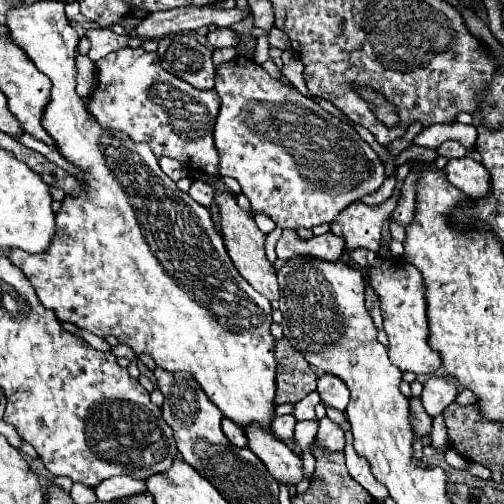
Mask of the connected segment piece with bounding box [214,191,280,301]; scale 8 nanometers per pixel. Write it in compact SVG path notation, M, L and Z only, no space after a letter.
M216 191L216 205L220 207L220 215L222 215L222 233L224 233L224 243L228 249L228 255L232 259L232 263L236 265L238 273L258 291L262 293L268 301L278 301L280 299L280 289L278 289L278 279L276 279L276 269L274 265L268 261L266 251L264 251L264 243L266 243L266 233L262 233L252 215L242 211L236 203L236 199L232 195L224 195Z

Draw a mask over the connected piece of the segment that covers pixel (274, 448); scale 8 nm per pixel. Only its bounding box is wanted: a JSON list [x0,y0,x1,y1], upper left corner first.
[244,431,304,487]

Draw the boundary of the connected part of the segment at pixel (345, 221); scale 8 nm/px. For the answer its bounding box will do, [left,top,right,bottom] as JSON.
[332,179,402,251]

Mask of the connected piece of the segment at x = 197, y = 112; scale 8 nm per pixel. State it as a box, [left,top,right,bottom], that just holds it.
[90,47,220,175]

